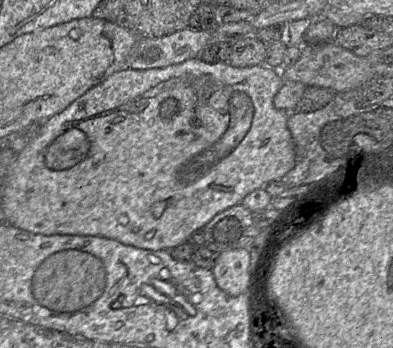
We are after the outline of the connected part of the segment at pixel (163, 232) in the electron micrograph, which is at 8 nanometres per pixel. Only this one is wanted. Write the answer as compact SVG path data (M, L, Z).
M200 57L167 67L144 70L127 69L113 73L89 89L62 112L44 122L28 145L20 151L6 176L1 206L8 224L27 232L44 235L101 236L146 250L170 250L188 241L190 235L203 229L218 213L238 205L254 190L281 180L296 161L295 145L287 121L290 112L274 106L274 97L284 85L281 69L263 64L235 67L229 62L207 63Z

